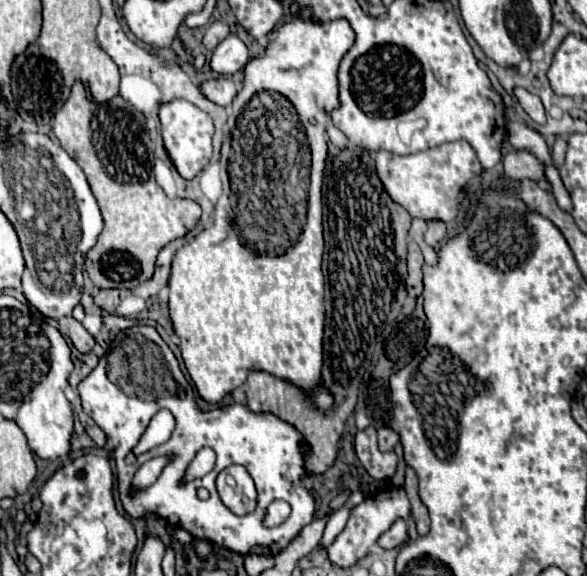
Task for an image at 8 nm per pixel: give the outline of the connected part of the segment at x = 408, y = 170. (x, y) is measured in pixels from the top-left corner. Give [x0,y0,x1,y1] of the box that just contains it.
[376,140,482,222]

